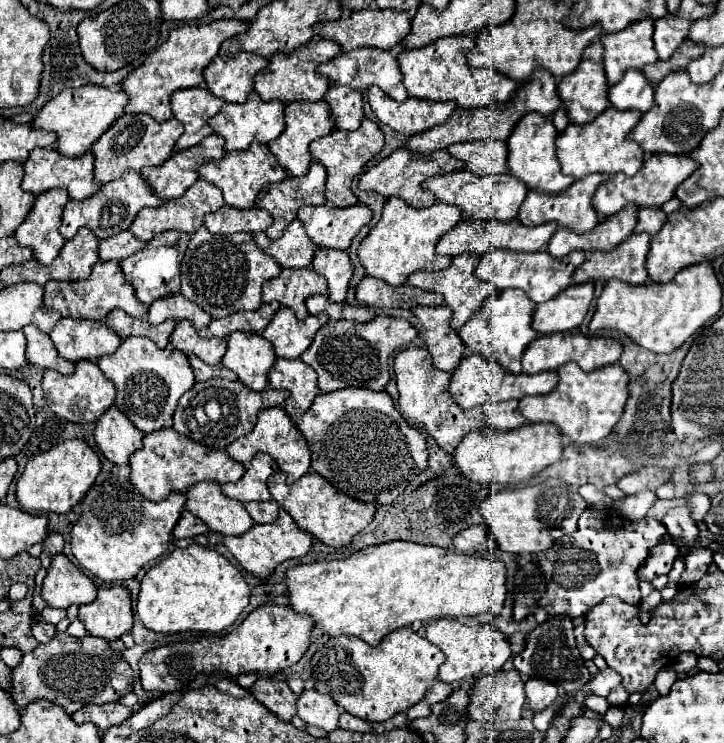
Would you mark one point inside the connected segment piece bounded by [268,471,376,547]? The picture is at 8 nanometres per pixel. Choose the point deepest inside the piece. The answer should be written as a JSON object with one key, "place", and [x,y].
{"place":[320,509]}

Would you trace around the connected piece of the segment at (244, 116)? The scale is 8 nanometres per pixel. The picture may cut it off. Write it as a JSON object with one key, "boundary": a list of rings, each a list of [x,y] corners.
{"boundary":[[[252,91],[244,103],[224,103],[222,109],[208,123],[216,135],[224,137],[226,151],[242,151],[242,149],[250,147],[252,141],[268,143],[268,141],[276,139],[280,135],[280,131],[284,131],[284,127],[286,127],[282,111],[284,111],[284,103],[262,101],[260,95],[256,91]]]}

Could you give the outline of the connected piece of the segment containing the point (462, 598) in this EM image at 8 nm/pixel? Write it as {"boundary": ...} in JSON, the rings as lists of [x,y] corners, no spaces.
{"boundary":[[[392,541],[366,547],[348,559],[294,565],[286,571],[286,585],[288,605],[300,615],[310,615],[326,635],[354,635],[378,645],[388,633],[412,621],[480,613],[498,615],[506,599],[506,569],[498,559]]]}

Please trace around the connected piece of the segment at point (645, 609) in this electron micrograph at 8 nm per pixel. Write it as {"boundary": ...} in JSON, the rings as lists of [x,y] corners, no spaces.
{"boundary":[[[654,589],[648,597],[644,597],[644,599],[640,601],[640,605],[638,605],[638,607],[640,607],[640,611],[642,611],[642,613],[640,613],[642,623],[646,623],[646,621],[650,619],[650,611],[652,611],[660,601],[662,601],[662,595],[660,595],[660,591],[658,591],[658,589]]]}

